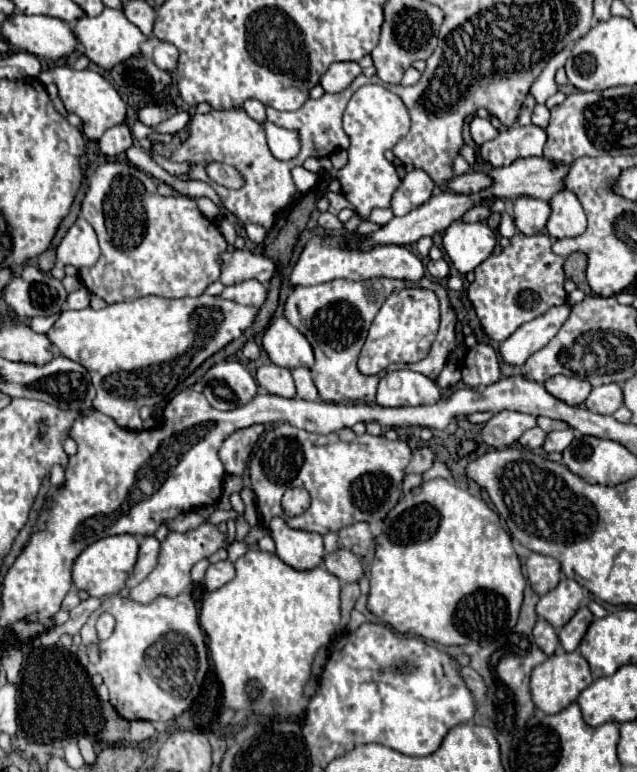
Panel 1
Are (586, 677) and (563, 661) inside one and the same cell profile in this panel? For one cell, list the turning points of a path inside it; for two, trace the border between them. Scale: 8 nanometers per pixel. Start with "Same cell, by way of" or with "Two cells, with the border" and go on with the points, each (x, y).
Same cell, by way of (573, 673)

